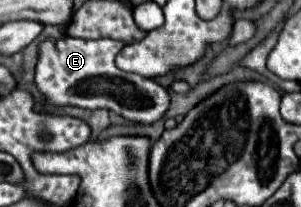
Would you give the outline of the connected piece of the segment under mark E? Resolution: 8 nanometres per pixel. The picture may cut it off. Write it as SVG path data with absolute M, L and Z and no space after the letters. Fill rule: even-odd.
M71 38L67 40L47 40L41 44L39 62L35 68L37 88L45 94L49 104L85 104L85 108L99 110L105 108L109 112L119 114L121 118L133 124L151 126L165 116L169 110L169 92L159 86L155 80L121 72L115 66L115 56L119 48L125 44L119 40L83 40ZM137 112L153 112L153 114L137 114Z

